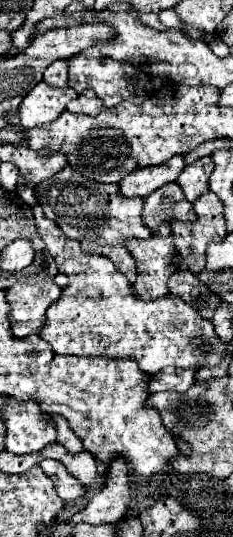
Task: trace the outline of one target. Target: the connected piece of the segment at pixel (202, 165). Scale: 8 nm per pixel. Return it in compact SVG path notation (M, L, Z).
M210 157L196 159L194 163L186 165L184 171L178 175L176 183L182 187L188 201L196 201L200 195L208 191L208 179L214 171L214 163Z

